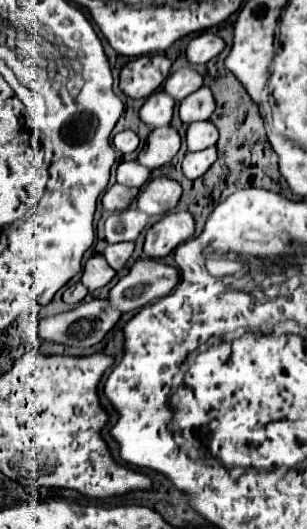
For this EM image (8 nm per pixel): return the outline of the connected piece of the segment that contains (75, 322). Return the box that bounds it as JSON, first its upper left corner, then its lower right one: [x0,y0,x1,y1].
[40,299,120,347]

